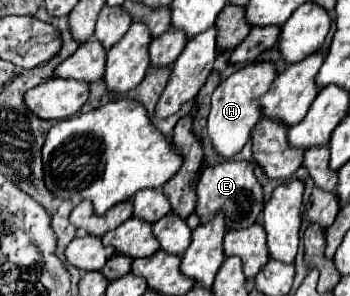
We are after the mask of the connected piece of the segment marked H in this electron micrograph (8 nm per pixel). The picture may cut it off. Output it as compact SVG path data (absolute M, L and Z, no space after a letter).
M253 63L235 71L229 79L221 81L219 87L211 95L211 113L207 117L207 135L213 145L213 151L219 157L231 159L237 155L243 145L249 141L249 133L253 125L261 119L261 111L257 111L259 97L271 87L275 79L275 67L271 63Z

